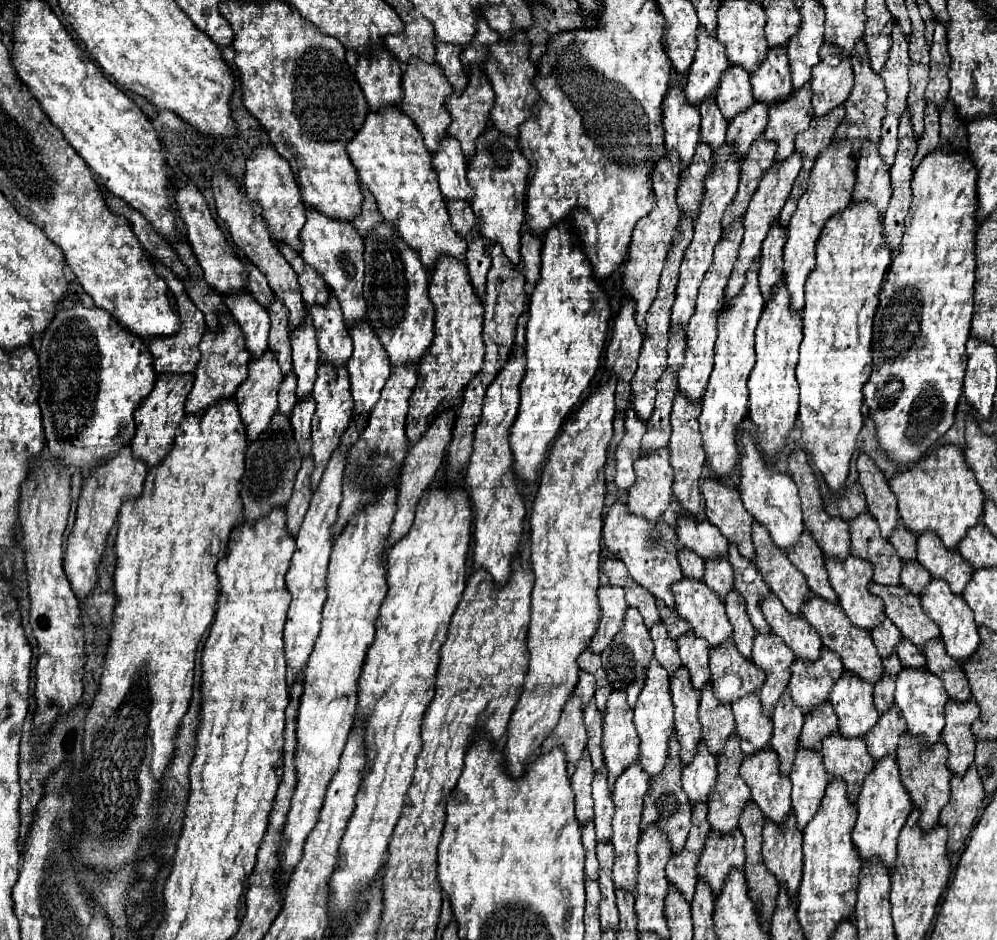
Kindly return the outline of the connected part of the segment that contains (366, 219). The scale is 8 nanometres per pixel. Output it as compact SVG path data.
M362 190L362 194L364 194L362 214L352 224L358 230L358 234L364 238L368 232L372 232L382 222L382 214L378 212L378 206L376 206L374 196L370 196L370 192L366 192L366 190Z

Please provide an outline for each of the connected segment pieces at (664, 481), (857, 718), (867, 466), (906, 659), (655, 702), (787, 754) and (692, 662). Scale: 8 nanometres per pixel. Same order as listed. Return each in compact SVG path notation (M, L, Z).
M664 448L662 452L654 452L654 456L640 456L636 462L634 462L634 472L636 472L636 484L634 488L628 490L628 512L636 514L636 516L642 516L644 520L648 522L658 522L662 518L662 514L666 512L668 504L670 504L670 498L672 498L672 480L674 480L674 474L672 474L672 466L668 462L670 454L668 454L668 448Z
M850 672L834 684L830 702L840 720L840 734L844 738L864 738L880 718L872 702L872 684L862 682Z
M860 454L858 458L858 474L860 474L858 480L864 488L864 496L868 502L868 510L878 520L882 536L888 540L888 536L900 524L896 496L888 488L884 474L876 468L876 464L866 454Z
M902 638L902 644L898 646L898 658L904 668L924 668L926 666L924 654L918 648L914 648L914 644L910 644L906 638Z
M652 660L650 668L646 672L644 690L640 692L636 708L634 708L634 726L640 736L640 760L638 762L640 762L642 770L650 776L650 784L654 784L654 780L658 780L658 776L662 774L664 762L668 758L668 740L674 732L674 718L672 718L674 706L670 700L668 680L670 680L670 676L666 674L666 670L656 660Z
M784 692L772 712L774 722L774 736L772 736L772 748L780 758L780 772L782 776L788 776L796 758L798 750L798 738L804 724L804 714L800 708L794 708L790 694Z
M688 632L682 640L676 642L678 642L678 654L682 658L682 666L688 668L690 672L692 686L696 690L702 690L710 680L710 670L708 670L710 646L706 644L706 640L696 638L694 632Z

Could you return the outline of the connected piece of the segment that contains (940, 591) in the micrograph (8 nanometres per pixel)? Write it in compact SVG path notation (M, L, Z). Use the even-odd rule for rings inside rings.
M934 578L926 586L926 590L922 592L920 604L922 604L926 616L938 624L938 628L942 632L942 642L944 642L948 654L954 660L964 662L964 660L968 660L968 656L972 656L978 650L978 646L980 646L980 634L978 634L978 626L974 624L974 614L968 608L968 604L964 602L962 596L954 596L950 592L950 588L948 588L948 584L944 580Z

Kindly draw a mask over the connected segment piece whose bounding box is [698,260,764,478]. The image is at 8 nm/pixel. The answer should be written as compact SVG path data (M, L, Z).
M756 260L746 274L746 286L742 288L740 296L734 298L728 310L720 314L718 340L714 346L714 370L710 374L706 396L702 398L702 414L698 418L706 460L710 470L720 478L728 478L740 460L738 426L748 412L746 378L754 366L754 330L764 310L764 300L758 288L758 262L760 260Z

